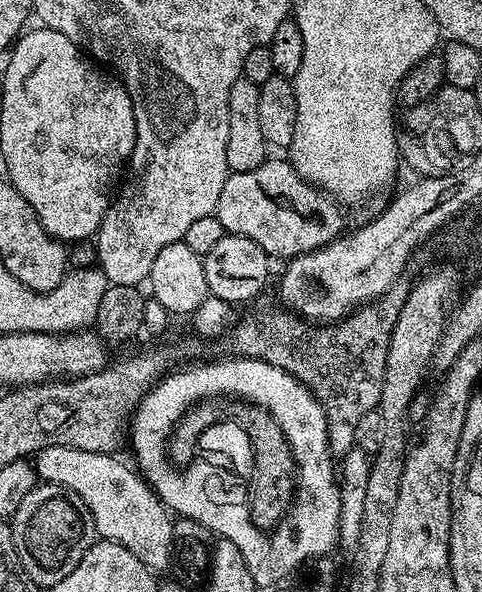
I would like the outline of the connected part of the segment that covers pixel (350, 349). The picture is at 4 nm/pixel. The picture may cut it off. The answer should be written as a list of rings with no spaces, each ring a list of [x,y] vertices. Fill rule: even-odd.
[[[395,285],[371,303],[355,307],[345,319],[333,325],[307,323],[282,309],[239,318],[228,332],[234,350],[231,352],[244,359],[262,359],[276,365],[303,383],[326,414],[331,456],[341,457],[355,442],[354,426],[369,411],[371,414],[380,401],[388,345],[406,292],[405,286]]]

